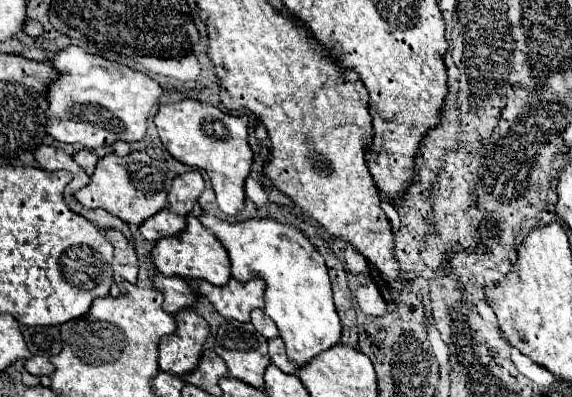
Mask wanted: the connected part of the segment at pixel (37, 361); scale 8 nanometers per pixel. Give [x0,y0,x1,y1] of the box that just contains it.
[22,327,62,377]

